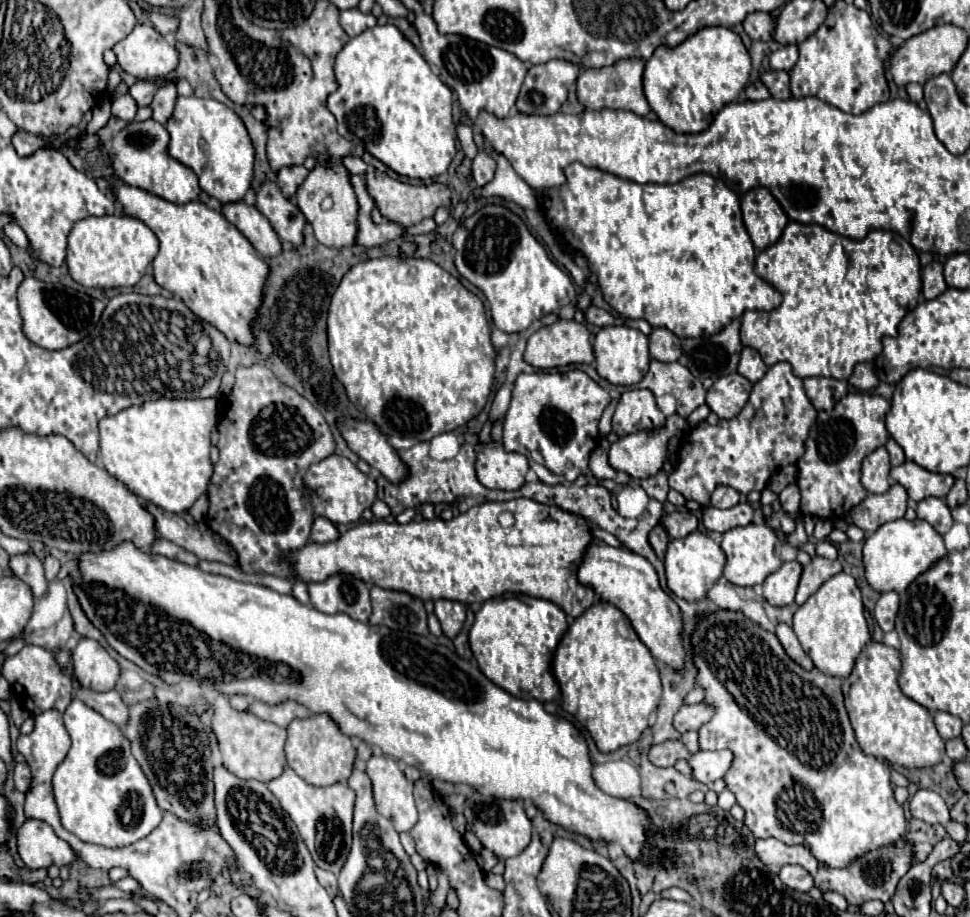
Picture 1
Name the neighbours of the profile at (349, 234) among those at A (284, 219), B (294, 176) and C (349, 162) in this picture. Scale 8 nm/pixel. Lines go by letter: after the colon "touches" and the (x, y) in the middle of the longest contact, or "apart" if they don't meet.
A: touches (300, 210)
B: touches (299, 185)
C: touches (345, 167)

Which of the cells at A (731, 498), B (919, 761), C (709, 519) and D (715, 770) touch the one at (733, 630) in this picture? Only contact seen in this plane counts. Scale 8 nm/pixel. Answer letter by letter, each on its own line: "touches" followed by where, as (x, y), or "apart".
A: apart
B: touches (854, 732)
C: apart
D: touches (722, 749)

